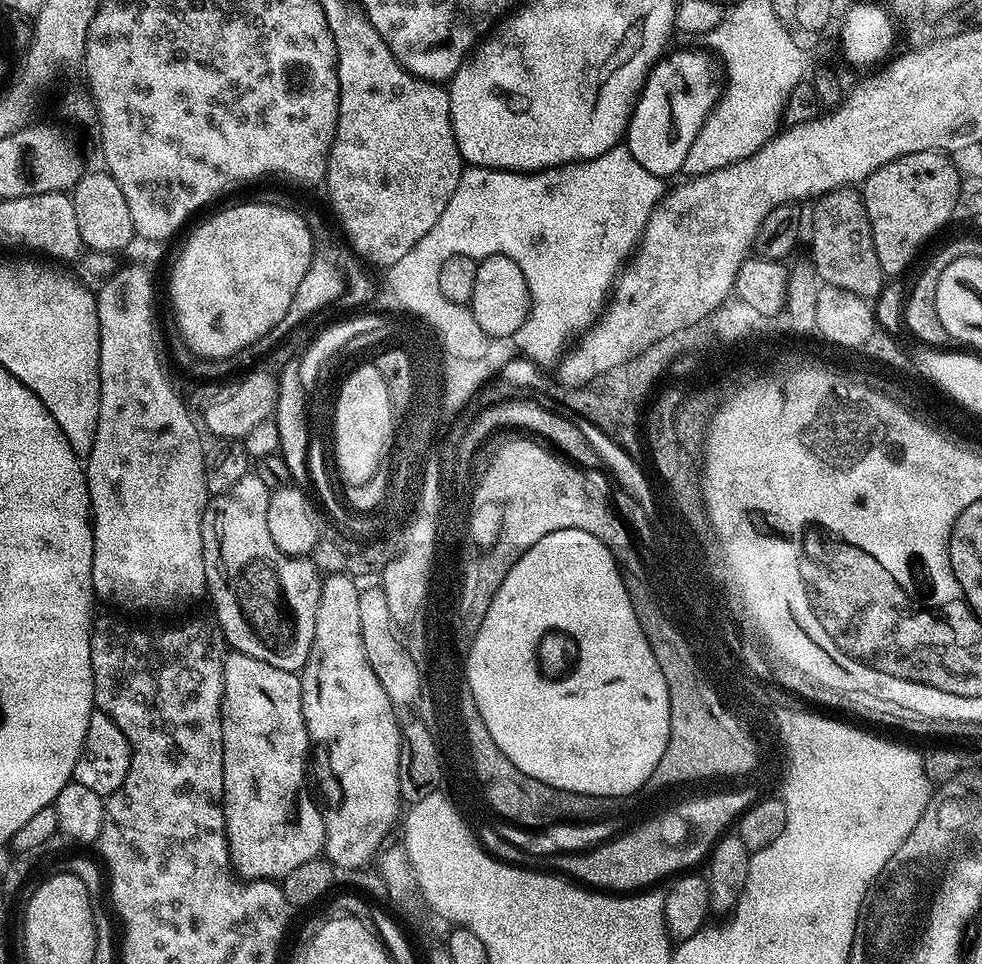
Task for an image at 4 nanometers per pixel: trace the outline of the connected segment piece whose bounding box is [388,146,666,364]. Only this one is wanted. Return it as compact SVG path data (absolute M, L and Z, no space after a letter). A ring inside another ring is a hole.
M617 146L606 150L606 154L598 154L598 158L590 158L582 160L575 164L565 164L559 168L547 168L542 172L527 174L525 172L501 172L496 168L473 168L465 167L463 171L457 175L456 185L450 194L450 202L446 202L446 210L442 210L442 218L438 218L438 222L434 222L434 226L430 226L430 230L422 238L418 238L418 242L410 250L406 250L406 254L402 254L402 258L398 258L398 262L394 262L388 269L392 272L392 289L401 300L401 304L407 309L413 309L415 312L423 313L428 316L428 320L436 320L436 324L440 324L440 320L448 320L448 312L432 312L432 296L436 296L438 289L438 270L442 266L442 262L446 262L446 258L451 256L468 256L477 262L485 260L487 256L505 256L510 258L510 262L518 265L518 270L522 270L522 278L526 278L526 286L530 290L530 298L532 299L532 308L528 312L526 322L522 322L522 326L518 326L518 330L512 335L512 340L516 344L517 353L521 357L525 357L538 364L548 356L552 356L556 350L556 345L563 340L573 337L580 328L591 325L596 313L601 311L605 305L606 297L609 295L610 289L613 287L621 264L629 257L639 241L641 233L644 232L644 226L648 221L653 209L660 203L660 197L666 191L665 181L661 177L650 174L650 170L646 170L646 166L642 166L642 162L638 162L638 158L634 158L631 148L627 146Z

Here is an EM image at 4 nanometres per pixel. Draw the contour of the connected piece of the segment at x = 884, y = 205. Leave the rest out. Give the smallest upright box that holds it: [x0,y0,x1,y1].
[862,150,962,278]

